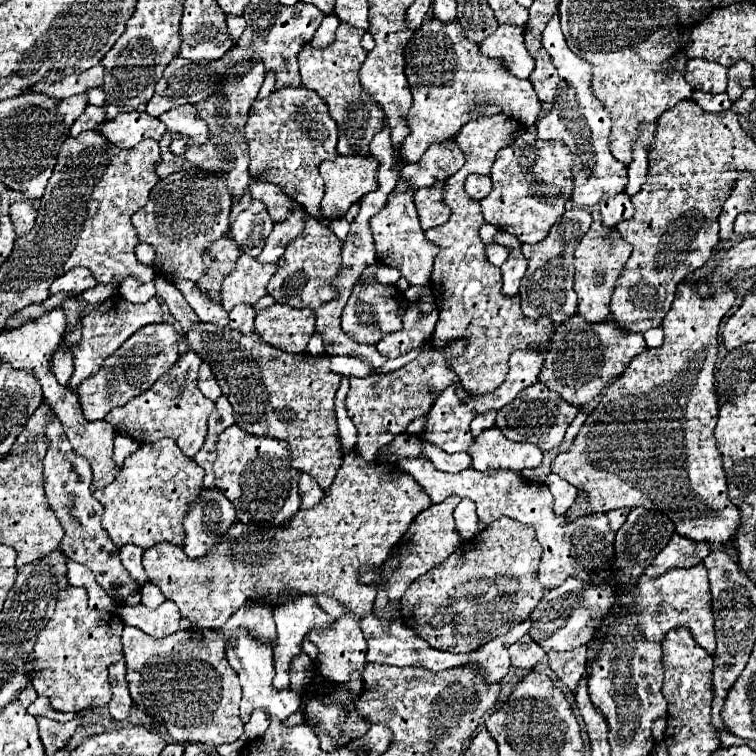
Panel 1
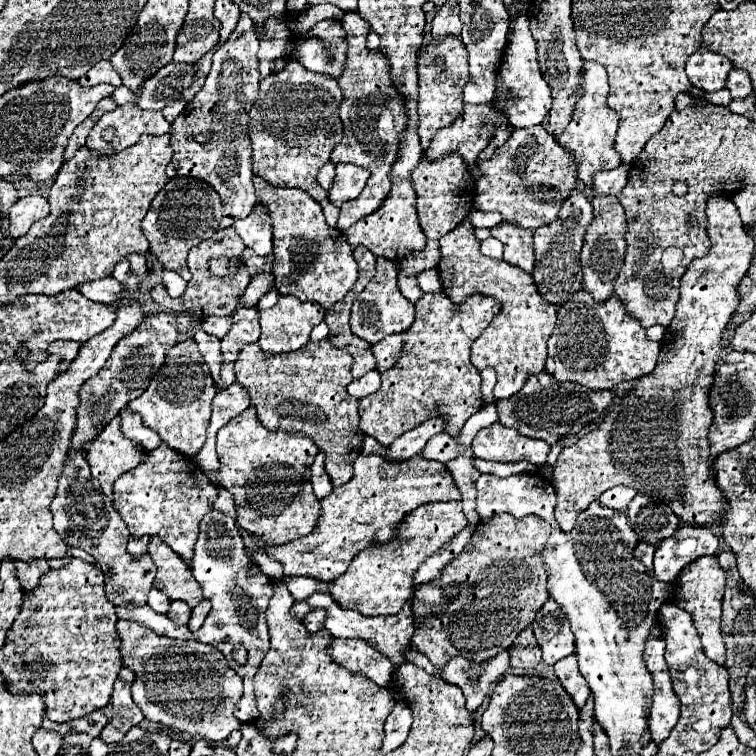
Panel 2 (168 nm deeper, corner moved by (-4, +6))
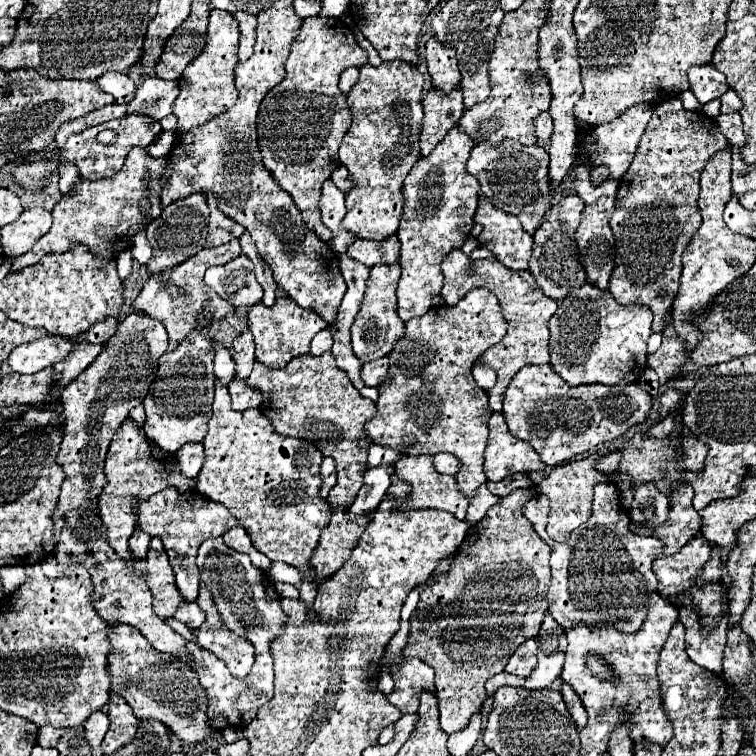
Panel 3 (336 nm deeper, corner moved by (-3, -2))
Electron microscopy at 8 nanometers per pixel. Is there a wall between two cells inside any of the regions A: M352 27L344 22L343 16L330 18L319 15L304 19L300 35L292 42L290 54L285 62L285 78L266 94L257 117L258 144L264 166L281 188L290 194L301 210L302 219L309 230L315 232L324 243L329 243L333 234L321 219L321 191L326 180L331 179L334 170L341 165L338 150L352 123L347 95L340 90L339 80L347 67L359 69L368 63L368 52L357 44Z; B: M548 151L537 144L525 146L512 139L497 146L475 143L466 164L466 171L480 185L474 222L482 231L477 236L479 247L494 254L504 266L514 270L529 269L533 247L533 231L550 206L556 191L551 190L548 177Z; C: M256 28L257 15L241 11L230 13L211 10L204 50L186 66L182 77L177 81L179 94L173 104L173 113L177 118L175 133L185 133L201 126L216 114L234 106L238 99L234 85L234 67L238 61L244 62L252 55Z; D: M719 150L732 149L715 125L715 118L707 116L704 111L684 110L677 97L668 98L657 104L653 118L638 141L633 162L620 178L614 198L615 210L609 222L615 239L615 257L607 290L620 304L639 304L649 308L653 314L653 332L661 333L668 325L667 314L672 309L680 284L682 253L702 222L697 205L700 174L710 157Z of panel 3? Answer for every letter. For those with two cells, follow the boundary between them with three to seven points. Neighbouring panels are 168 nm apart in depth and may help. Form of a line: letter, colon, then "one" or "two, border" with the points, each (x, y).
A: one
B: two, border (480, 194), (499, 209), (513, 214), (522, 227), (532, 235)
C: two, border (233, 13), (233, 18), (239, 29), (237, 50), (237, 58), (239, 60)
D: one

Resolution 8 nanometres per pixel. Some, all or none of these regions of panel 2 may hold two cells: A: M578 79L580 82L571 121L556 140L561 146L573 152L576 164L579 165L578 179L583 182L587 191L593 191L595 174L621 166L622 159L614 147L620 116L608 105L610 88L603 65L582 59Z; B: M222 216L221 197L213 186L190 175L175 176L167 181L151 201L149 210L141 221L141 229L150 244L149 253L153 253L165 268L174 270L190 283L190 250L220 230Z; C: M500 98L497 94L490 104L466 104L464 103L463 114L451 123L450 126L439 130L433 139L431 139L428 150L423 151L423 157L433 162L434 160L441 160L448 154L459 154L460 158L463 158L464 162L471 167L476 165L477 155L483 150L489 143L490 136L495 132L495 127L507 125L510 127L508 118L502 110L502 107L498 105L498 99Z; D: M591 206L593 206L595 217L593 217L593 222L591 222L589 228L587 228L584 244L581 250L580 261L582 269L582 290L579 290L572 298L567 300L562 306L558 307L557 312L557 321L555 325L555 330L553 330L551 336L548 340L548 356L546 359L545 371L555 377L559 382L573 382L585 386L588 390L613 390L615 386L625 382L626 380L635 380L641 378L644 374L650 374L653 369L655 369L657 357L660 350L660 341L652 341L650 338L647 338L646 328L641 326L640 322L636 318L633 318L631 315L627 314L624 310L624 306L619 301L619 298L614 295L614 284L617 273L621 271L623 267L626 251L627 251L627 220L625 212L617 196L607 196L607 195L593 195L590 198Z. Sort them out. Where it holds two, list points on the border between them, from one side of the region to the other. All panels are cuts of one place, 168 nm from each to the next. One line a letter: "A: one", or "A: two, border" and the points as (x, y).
A: one
B: one
C: one
D: two, border (582, 290), (584, 289), (595, 301), (599, 302), (613, 295)

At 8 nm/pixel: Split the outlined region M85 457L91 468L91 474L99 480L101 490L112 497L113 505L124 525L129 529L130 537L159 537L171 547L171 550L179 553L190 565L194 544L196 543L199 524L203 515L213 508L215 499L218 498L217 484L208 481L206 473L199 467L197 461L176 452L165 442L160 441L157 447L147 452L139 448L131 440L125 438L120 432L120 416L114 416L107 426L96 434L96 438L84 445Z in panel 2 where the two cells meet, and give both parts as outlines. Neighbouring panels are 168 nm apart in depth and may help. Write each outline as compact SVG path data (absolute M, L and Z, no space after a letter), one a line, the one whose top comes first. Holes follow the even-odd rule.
M118 415L96 434L96 438L86 442L84 451L91 474L99 480L103 493L110 496L115 480L135 468L147 456L146 449L139 448L120 432Z
M160 441L157 447L153 447L153 450L147 452L143 462L115 480L111 497L122 522L129 529L130 537L157 536L168 544L171 550L179 553L179 556L184 558L185 562L190 565L194 553L194 544L198 537L199 524L203 515L213 508L213 503L218 498L218 489L217 484L208 481L206 473L199 467L196 460L176 452L165 442Z

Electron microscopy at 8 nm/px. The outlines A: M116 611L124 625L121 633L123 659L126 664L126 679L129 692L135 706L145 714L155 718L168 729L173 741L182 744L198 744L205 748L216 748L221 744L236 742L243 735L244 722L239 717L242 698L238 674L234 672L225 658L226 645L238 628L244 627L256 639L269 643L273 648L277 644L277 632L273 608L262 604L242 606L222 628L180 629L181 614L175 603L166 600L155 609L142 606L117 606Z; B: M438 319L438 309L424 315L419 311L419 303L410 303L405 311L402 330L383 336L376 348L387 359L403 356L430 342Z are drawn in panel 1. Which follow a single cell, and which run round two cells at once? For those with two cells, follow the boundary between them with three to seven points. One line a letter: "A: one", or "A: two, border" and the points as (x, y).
A: two, border (124, 625), (138, 627), (153, 637), (162, 637), (177, 631), (179, 628)
B: one

